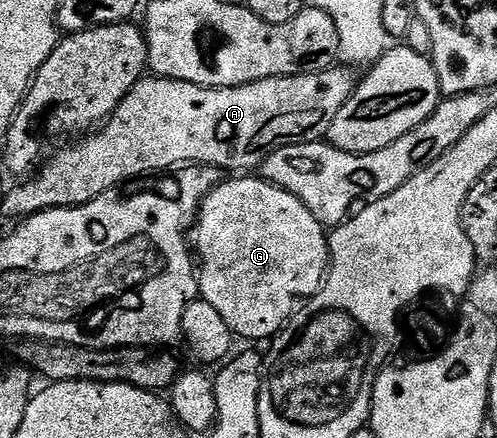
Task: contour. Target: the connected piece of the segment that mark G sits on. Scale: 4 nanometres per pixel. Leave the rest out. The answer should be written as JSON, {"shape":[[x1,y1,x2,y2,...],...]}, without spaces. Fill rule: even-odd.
{"shape":[[233,176,230,180,222,181,220,186,215,187,211,193,206,196,205,201,201,203,199,217,195,223,195,234,197,230,197,246,195,242,195,254,199,259,199,294,223,320,232,328,234,335,241,338,266,338,272,339,285,329,290,318,293,317,302,300,308,300,321,289,322,282,325,281,326,273,331,265,329,256,329,240,327,237,326,227,311,216,311,212,306,208,299,199,291,192,283,188,274,186,272,182,266,182,260,176]]}

